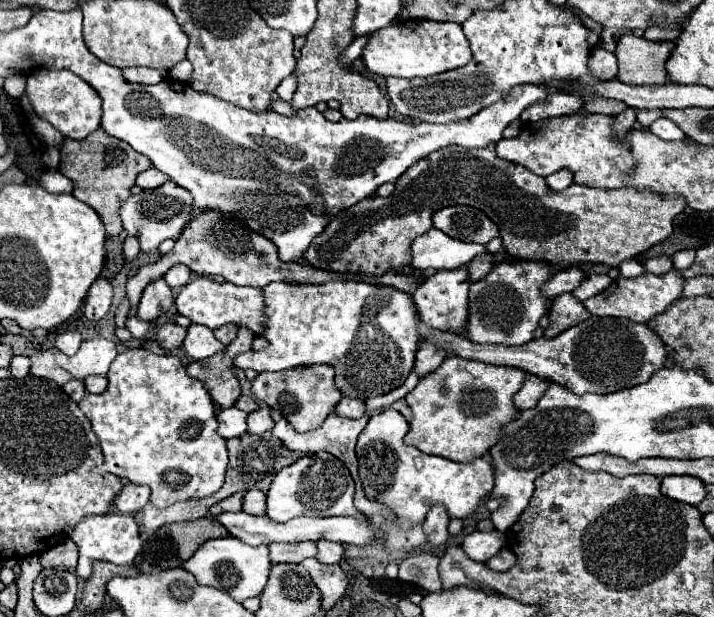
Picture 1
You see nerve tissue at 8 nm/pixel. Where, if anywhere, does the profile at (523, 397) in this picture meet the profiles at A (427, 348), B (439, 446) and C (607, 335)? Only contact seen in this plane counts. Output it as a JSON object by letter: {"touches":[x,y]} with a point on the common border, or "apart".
{"A":"apart","B":{"touches":[518,391]},"C":{"touches":[540,376]}}

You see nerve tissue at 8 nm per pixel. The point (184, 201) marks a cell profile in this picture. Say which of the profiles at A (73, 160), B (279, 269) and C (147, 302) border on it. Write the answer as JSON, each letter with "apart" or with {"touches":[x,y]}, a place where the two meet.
{"A":{"touches":[119,210]},"B":{"touches":[181,232]},"C":"apart"}

